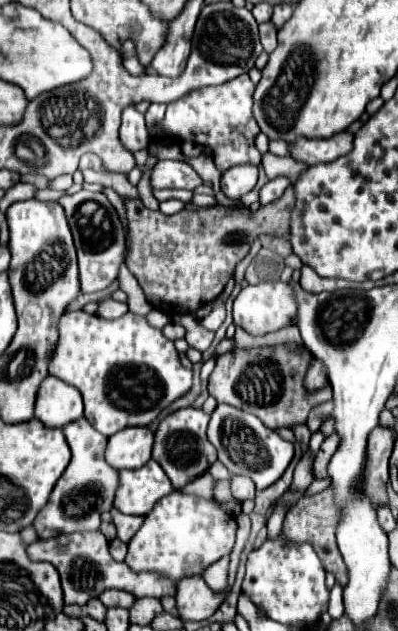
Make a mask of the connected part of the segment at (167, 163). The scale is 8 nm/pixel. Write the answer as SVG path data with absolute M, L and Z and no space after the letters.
M160 160L152 168L150 182L154 190L164 190L164 188L194 190L196 186L202 184L202 178L196 174L196 170L190 164L182 160Z

